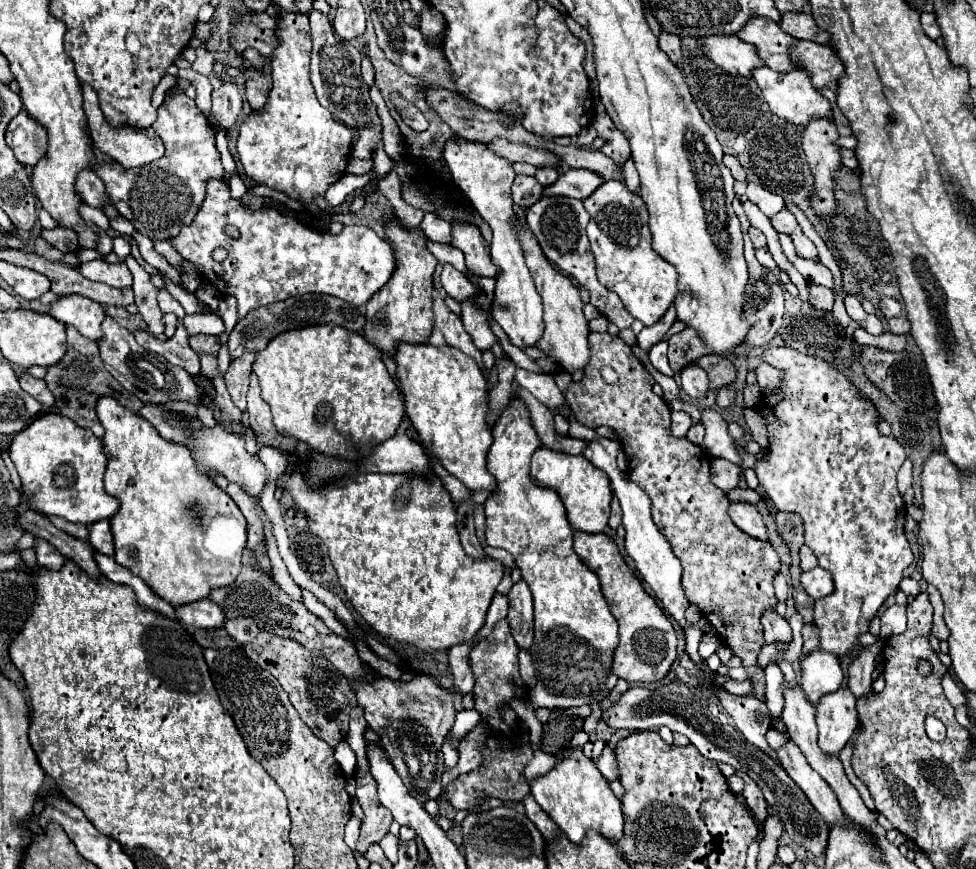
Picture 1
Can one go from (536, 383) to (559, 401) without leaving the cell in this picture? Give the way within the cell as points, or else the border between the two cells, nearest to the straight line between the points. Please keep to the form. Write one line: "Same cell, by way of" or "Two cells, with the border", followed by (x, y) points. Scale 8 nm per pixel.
Same cell, by way of (551, 387)

